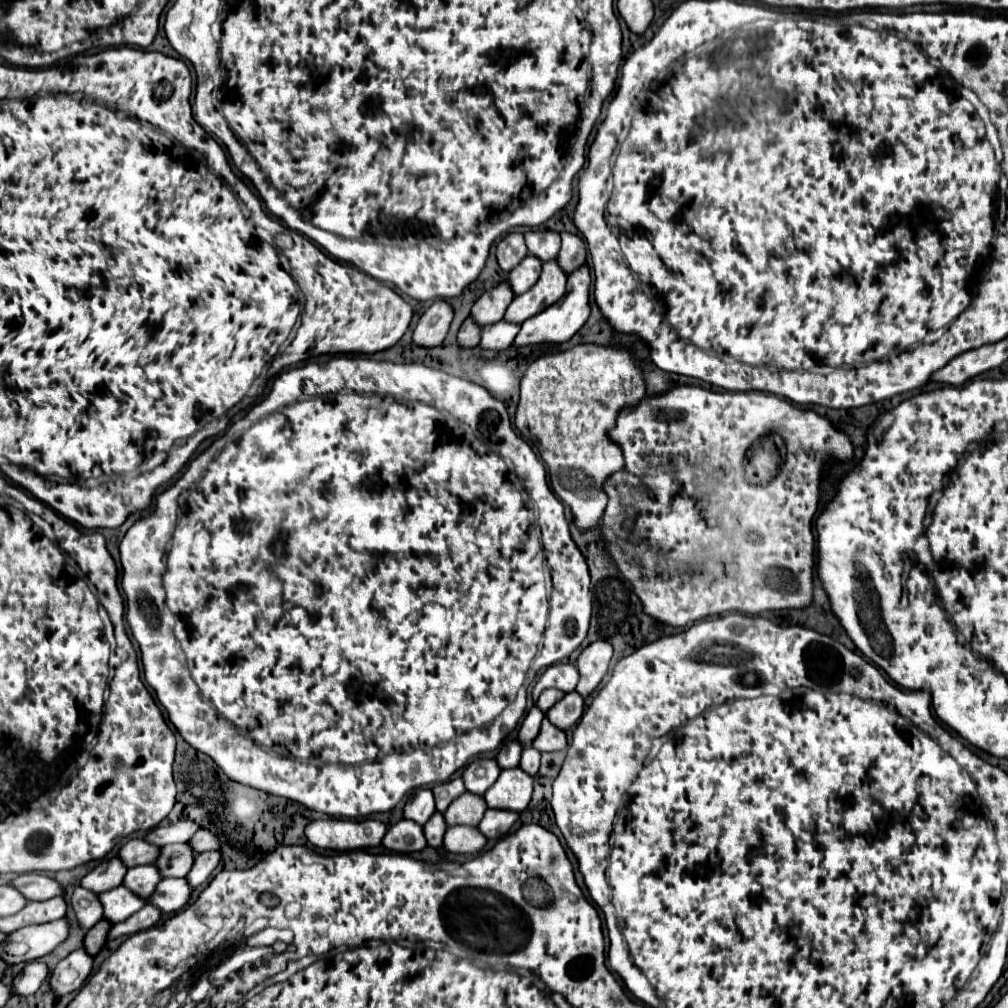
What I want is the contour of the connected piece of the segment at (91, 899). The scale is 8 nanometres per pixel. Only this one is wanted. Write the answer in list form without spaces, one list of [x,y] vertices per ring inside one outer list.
[[[77,886],[71,896],[71,906],[77,916],[77,924],[81,930],[93,928],[103,918],[103,906],[97,898],[97,894],[91,894],[89,890]]]

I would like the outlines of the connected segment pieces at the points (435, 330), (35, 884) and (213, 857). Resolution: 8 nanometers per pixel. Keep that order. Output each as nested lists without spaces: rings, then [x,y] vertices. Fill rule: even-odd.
[[[435,302],[421,318],[413,330],[413,344],[421,348],[435,348],[439,346],[449,330],[453,320],[453,310],[447,302]]]
[[[19,874],[11,880],[11,886],[17,888],[27,900],[49,900],[61,896],[61,886],[45,874]]]
[[[203,852],[203,854],[195,854],[195,862],[191,872],[187,874],[187,882],[191,888],[197,888],[199,884],[203,884],[209,874],[215,870],[215,866],[219,864],[221,854],[219,852]]]

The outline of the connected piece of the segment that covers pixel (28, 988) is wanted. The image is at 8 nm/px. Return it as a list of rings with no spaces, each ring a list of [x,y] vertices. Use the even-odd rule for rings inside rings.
[[[29,962],[21,974],[17,974],[17,978],[13,980],[13,992],[19,996],[31,996],[39,990],[41,982],[49,976],[47,966],[43,962]]]

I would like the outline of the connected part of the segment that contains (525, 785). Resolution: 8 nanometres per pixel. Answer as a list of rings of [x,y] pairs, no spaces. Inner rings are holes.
[[[511,768],[499,774],[495,786],[491,786],[483,798],[489,808],[523,812],[531,800],[531,792],[533,778],[523,774],[521,768]]]

